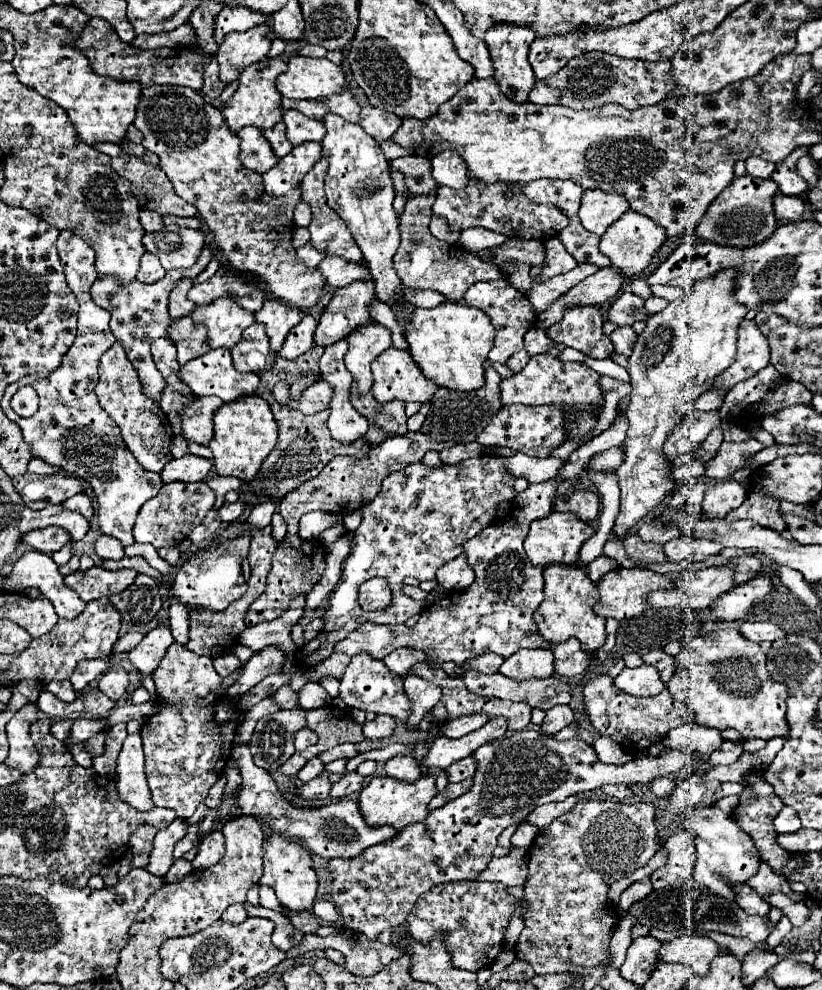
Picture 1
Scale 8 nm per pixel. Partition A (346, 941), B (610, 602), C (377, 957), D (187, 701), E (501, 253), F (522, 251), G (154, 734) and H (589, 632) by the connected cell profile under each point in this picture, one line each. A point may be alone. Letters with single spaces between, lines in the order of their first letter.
A C
B
D G
E F
H

